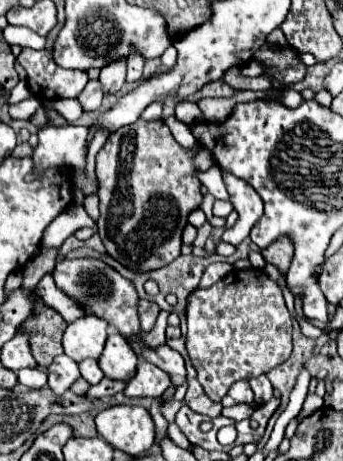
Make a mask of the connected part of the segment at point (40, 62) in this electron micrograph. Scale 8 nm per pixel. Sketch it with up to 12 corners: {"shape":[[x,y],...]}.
{"shape":[[47,49],[17,61],[37,99],[77,97],[87,71],[55,65]]}

